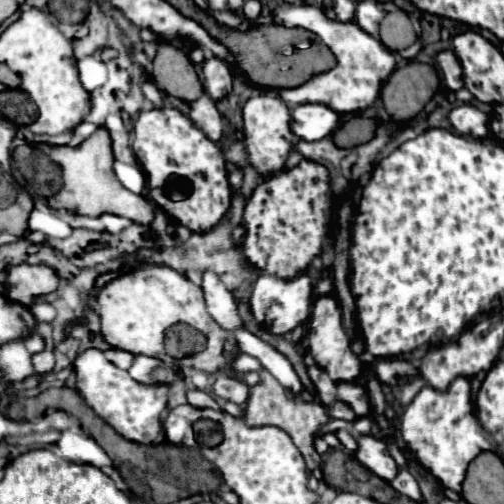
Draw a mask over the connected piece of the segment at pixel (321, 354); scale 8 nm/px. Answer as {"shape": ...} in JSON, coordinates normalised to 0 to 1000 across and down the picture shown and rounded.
{"shape":[[[649,585],[649,589],[633,589],[621,605],[621,629],[617,629],[617,641],[613,641],[617,657],[613,657],[613,700],[617,708],[625,712],[625,720],[665,756],[673,760],[677,752],[700,752],[708,756],[708,748],[716,744],[716,732],[720,732],[720,712],[716,704],[700,700],[696,696],[696,681],[692,681],[692,669],[685,665],[685,653],[681,653],[681,641],[677,641],[677,613],[673,613],[673,601],[665,597],[665,589]]]}

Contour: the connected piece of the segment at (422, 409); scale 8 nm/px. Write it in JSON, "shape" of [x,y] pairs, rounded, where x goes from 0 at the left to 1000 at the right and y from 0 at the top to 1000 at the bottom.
{"shape":[[[907,748],[887,776],[839,768],[796,827],[796,863],[831,919],[903,978],[915,978],[915,958],[923,950],[931,919],[954,895],[982,891],[970,859],[946,839],[942,806],[935,796],[933,754],[923,748]]]}

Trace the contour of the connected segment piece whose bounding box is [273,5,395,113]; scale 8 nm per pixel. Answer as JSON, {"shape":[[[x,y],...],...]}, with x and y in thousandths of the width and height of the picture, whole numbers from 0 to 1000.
{"shape":[[[585,10],[554,14],[542,26],[544,44],[573,50],[573,54],[577,50],[589,50],[589,54],[605,50],[605,58],[633,69],[641,77],[641,85],[669,113],[665,137],[613,157],[613,204],[649,208],[653,216],[661,216],[669,224],[700,224],[700,220],[728,216],[752,192],[756,169],[772,157],[772,149],[784,137],[780,105],[756,81],[740,77],[736,69],[724,69],[724,62],[716,62],[716,54],[708,54],[704,42],[669,46],[661,38],[649,38],[641,30],[641,22],[621,14],[621,10],[605,10],[605,26],[593,18],[601,18],[601,14],[585,14]]]}

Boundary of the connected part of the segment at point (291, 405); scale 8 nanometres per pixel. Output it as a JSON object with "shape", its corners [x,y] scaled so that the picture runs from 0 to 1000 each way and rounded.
{"shape":[[[518,732],[514,740],[518,740],[518,760],[498,768],[498,784],[494,784],[494,796],[486,804],[486,839],[494,847],[542,843],[542,847],[562,851],[581,871],[589,891],[597,895],[597,903],[601,903],[601,911],[609,919],[609,935],[625,935],[637,923],[637,903],[625,895],[621,871],[637,859],[637,851],[657,831],[649,823],[649,812],[645,812],[641,831],[637,831],[637,812],[629,812],[625,800],[609,800],[609,796],[597,796],[597,792],[577,792],[577,784],[562,768],[554,768],[550,752],[538,748],[534,736]]]}

